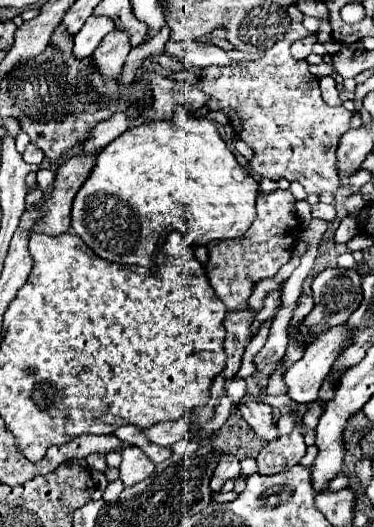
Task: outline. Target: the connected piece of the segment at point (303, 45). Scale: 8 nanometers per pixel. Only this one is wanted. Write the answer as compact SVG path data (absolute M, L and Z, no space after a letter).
M312 34L312 36L308 36L308 38L302 38L302 40L298 40L298 42L294 42L292 44L292 56L296 58L296 60L304 60L306 56L310 56L312 54L312 46L318 42L318 38Z

